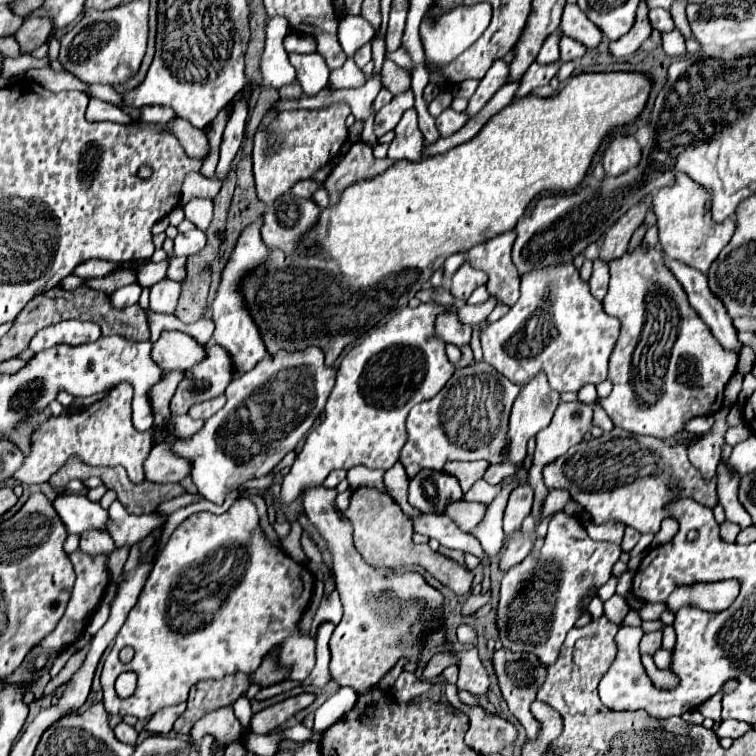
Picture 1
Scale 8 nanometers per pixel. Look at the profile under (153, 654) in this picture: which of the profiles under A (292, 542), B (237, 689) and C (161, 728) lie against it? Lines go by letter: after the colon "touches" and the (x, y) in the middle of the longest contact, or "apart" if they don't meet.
A: touches (290, 555)
B: touches (212, 678)
C: touches (166, 707)

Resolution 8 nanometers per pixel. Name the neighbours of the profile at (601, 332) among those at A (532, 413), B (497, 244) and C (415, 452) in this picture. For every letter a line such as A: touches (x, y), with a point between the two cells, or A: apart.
A: touches (546, 378)
B: touches (518, 291)
C: touches (501, 374)

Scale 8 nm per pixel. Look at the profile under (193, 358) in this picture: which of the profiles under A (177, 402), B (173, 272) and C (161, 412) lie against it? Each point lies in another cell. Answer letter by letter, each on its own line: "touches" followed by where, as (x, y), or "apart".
A: touches (198, 361)
B: apart
C: touches (173, 370)

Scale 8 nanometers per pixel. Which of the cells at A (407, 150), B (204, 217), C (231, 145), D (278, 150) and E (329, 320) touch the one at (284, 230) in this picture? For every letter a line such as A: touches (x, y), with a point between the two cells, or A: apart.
A: apart
B: apart
C: apart
D: touches (277, 198)
E: touches (300, 239)

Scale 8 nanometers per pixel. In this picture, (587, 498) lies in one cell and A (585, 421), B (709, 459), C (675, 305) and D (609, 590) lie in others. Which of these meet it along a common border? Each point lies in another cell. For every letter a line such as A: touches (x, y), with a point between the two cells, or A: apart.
A: touches (549, 463)
B: touches (691, 462)
C: touches (647, 434)
D: apart

